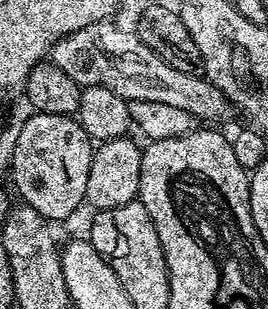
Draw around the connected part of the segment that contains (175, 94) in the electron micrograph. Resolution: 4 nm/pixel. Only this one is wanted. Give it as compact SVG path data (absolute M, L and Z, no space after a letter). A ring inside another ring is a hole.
M112 21L95 23L67 35L53 47L51 62L81 88L108 88L128 102L138 100L164 103L186 111L198 121L220 121L231 117L234 113L232 103L205 76L174 69L146 46L137 32L128 33L114 24Z

